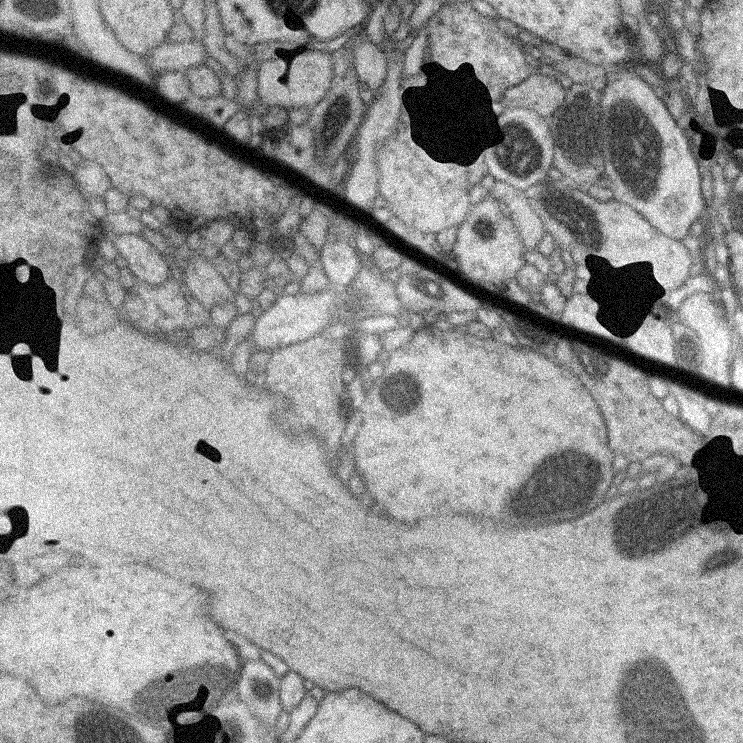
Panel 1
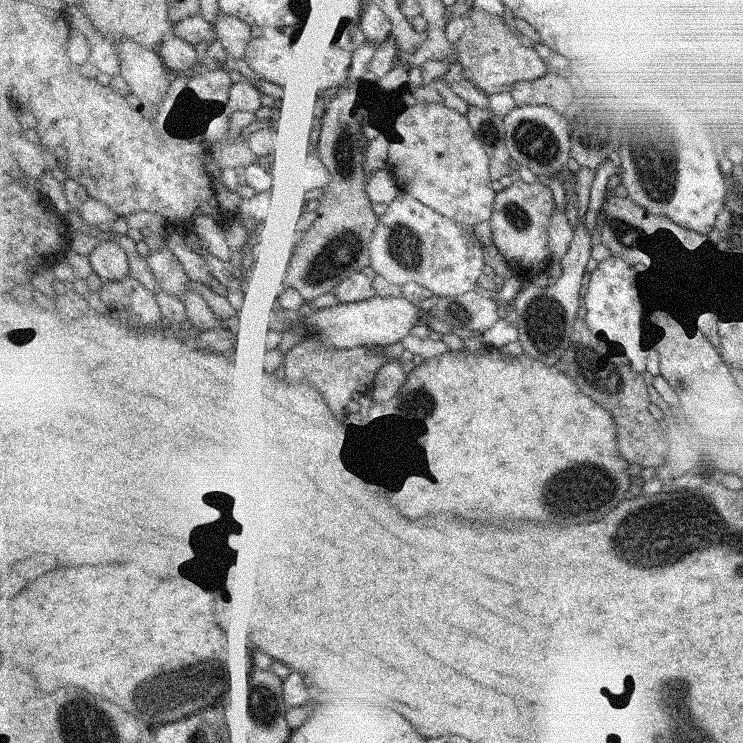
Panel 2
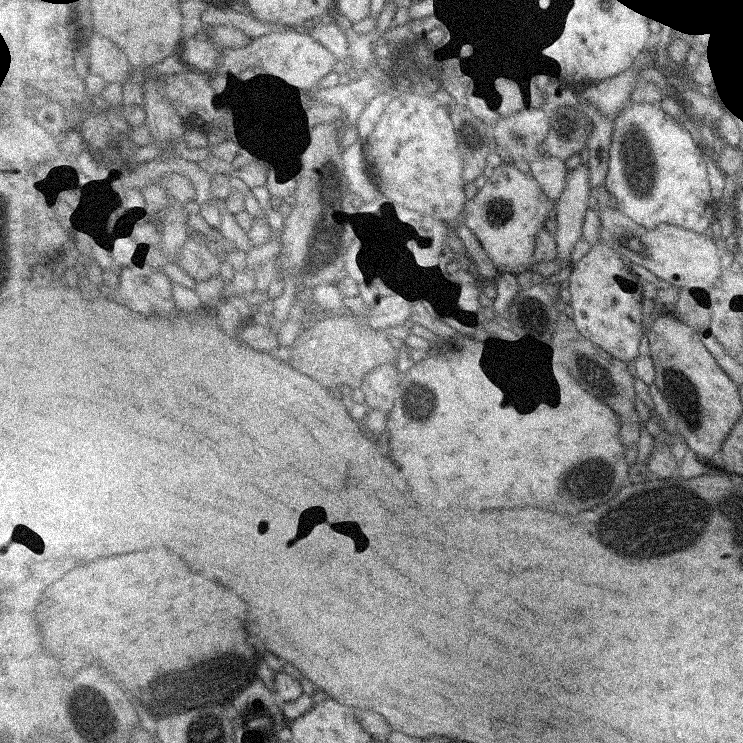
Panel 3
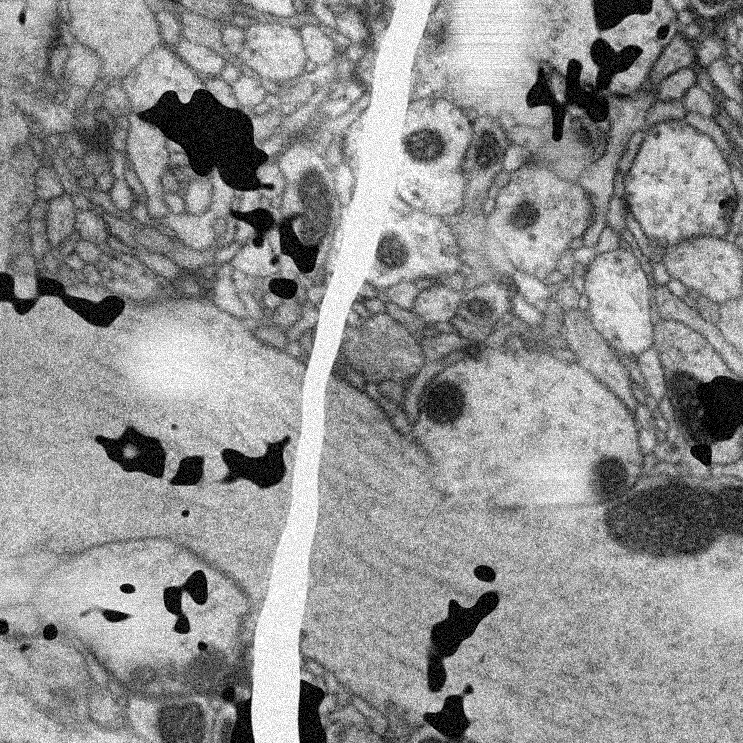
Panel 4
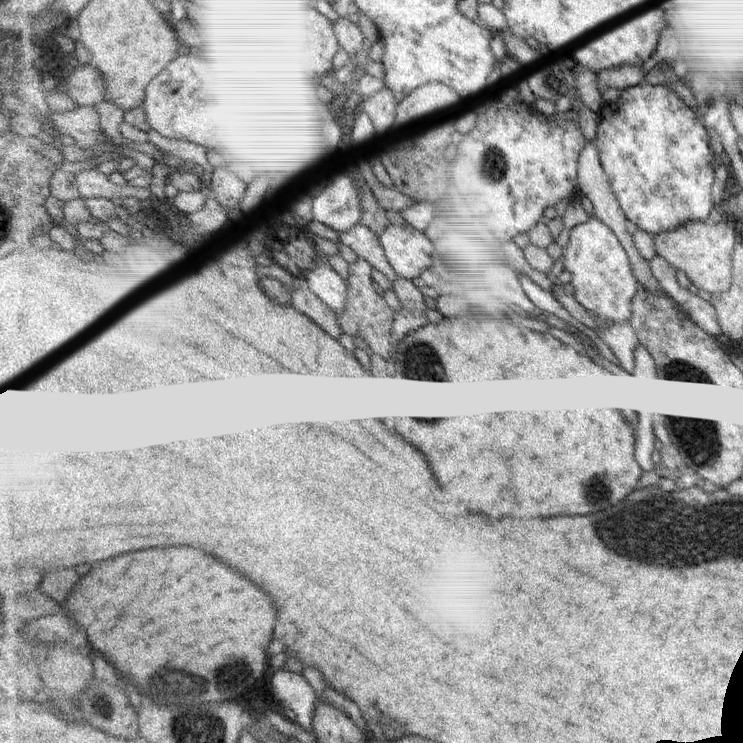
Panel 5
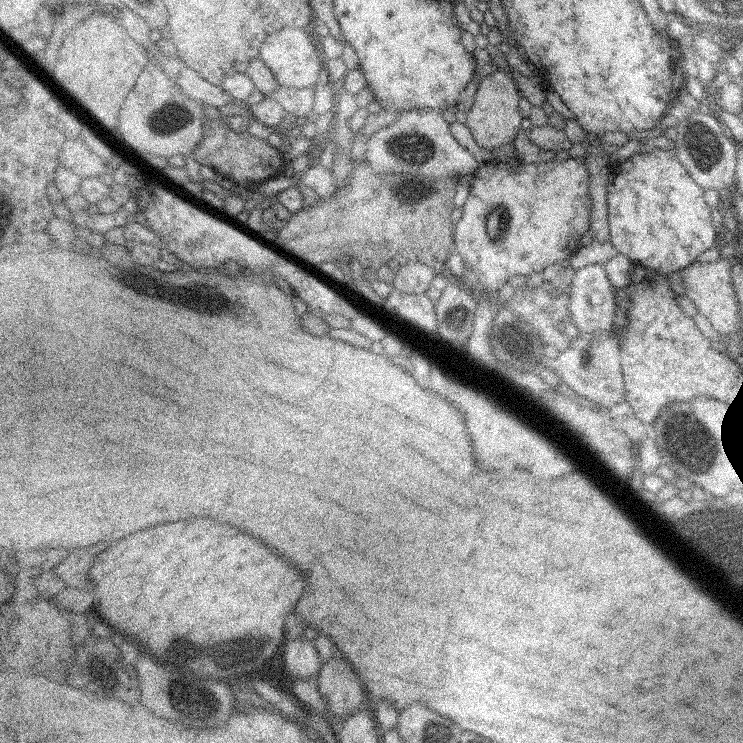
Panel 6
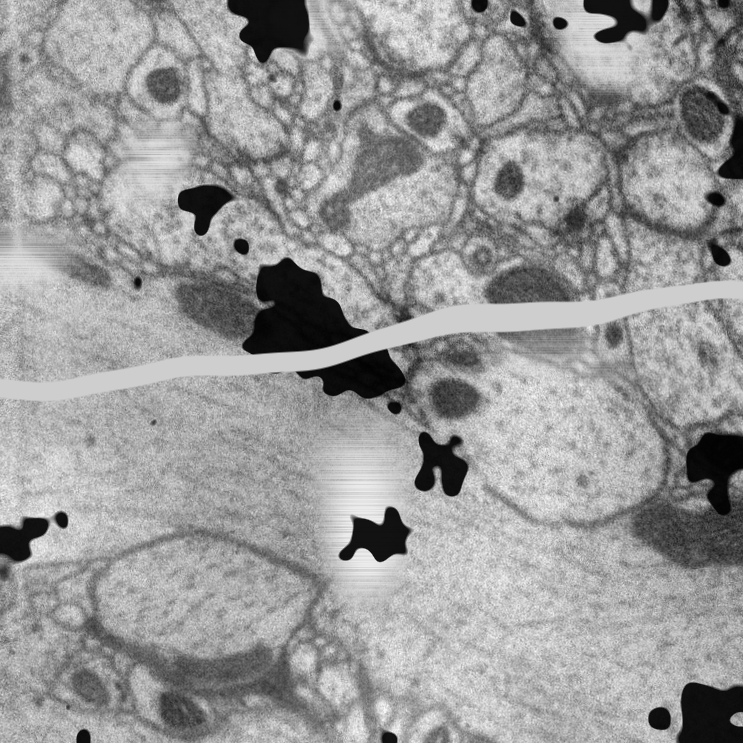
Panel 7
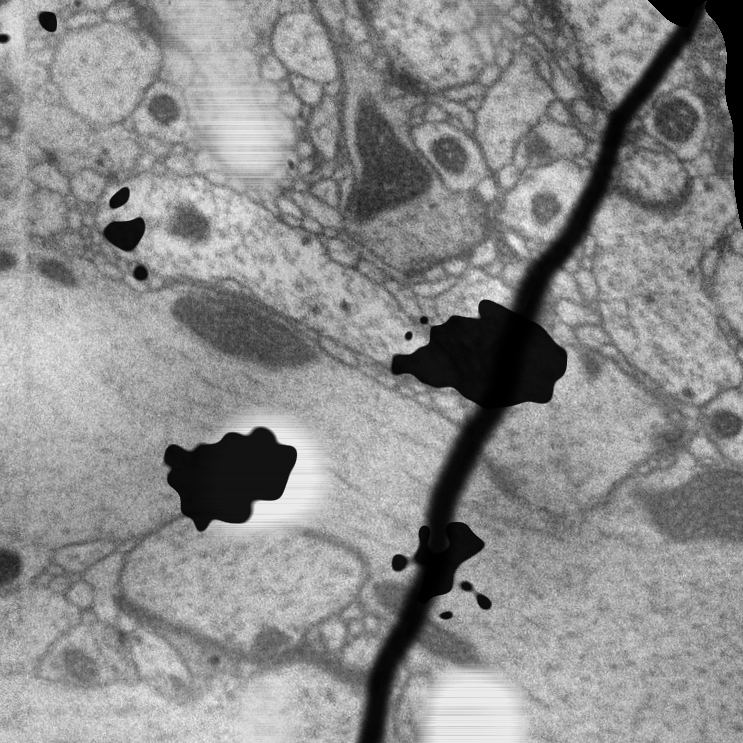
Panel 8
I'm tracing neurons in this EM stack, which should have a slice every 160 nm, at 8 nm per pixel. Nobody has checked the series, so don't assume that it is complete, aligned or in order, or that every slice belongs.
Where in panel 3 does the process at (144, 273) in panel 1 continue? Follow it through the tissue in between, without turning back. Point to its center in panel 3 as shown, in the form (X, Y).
(121, 245)

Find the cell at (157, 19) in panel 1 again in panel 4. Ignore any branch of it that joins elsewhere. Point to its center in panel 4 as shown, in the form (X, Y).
(110, 8)

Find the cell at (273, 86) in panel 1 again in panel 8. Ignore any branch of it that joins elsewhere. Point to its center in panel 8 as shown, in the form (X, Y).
(301, 40)

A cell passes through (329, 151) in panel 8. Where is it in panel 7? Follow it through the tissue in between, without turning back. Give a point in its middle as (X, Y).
(321, 88)

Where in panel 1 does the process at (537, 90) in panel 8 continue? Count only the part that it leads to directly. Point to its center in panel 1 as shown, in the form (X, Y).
(545, 95)

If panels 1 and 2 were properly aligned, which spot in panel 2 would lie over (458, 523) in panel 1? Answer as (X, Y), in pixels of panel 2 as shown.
(457, 537)

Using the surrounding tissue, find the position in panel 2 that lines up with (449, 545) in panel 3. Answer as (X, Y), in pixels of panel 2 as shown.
(454, 546)

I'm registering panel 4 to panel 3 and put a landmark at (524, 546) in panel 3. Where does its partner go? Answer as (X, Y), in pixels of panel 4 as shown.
(533, 548)

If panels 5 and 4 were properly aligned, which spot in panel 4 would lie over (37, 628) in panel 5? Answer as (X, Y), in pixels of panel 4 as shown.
(22, 611)

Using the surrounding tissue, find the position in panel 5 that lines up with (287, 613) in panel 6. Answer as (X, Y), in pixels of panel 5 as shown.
(278, 631)

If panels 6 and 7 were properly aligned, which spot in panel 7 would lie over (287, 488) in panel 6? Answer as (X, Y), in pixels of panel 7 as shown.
(278, 517)

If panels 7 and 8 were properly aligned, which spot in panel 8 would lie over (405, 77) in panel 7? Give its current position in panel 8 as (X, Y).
(421, 103)

